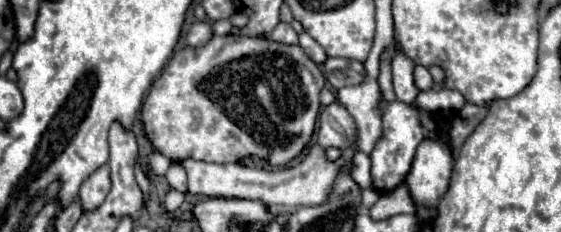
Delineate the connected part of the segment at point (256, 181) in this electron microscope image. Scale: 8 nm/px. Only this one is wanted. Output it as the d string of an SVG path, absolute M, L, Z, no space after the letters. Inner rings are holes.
M314 144L308 152L308 156L292 166L292 168L278 168L278 170L264 170L264 168L246 168L240 164L208 164L208 162L196 162L196 160L184 160L182 166L188 172L187 192L202 198L250 198L260 200L266 206L286 206L286 208L298 208L298 206L312 206L326 200L328 192L332 190L334 176L338 168L348 162L348 158L354 156L354 148L346 148L342 158L338 162L328 162L324 158L324 148Z

